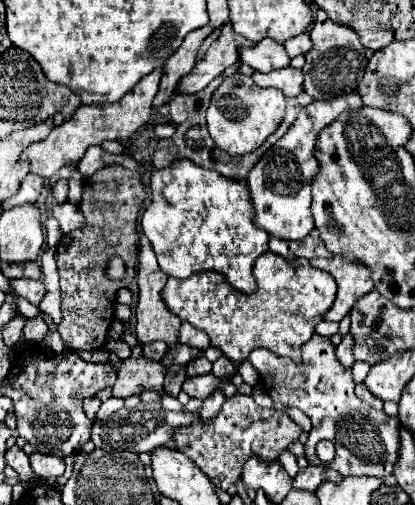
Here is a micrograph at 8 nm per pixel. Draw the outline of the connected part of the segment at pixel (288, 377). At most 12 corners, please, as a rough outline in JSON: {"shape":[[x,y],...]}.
{"shape":[[327,336],[301,364],[257,348],[247,360],[273,402],[311,418],[309,464],[343,476],[391,476],[399,418],[355,396]]}

